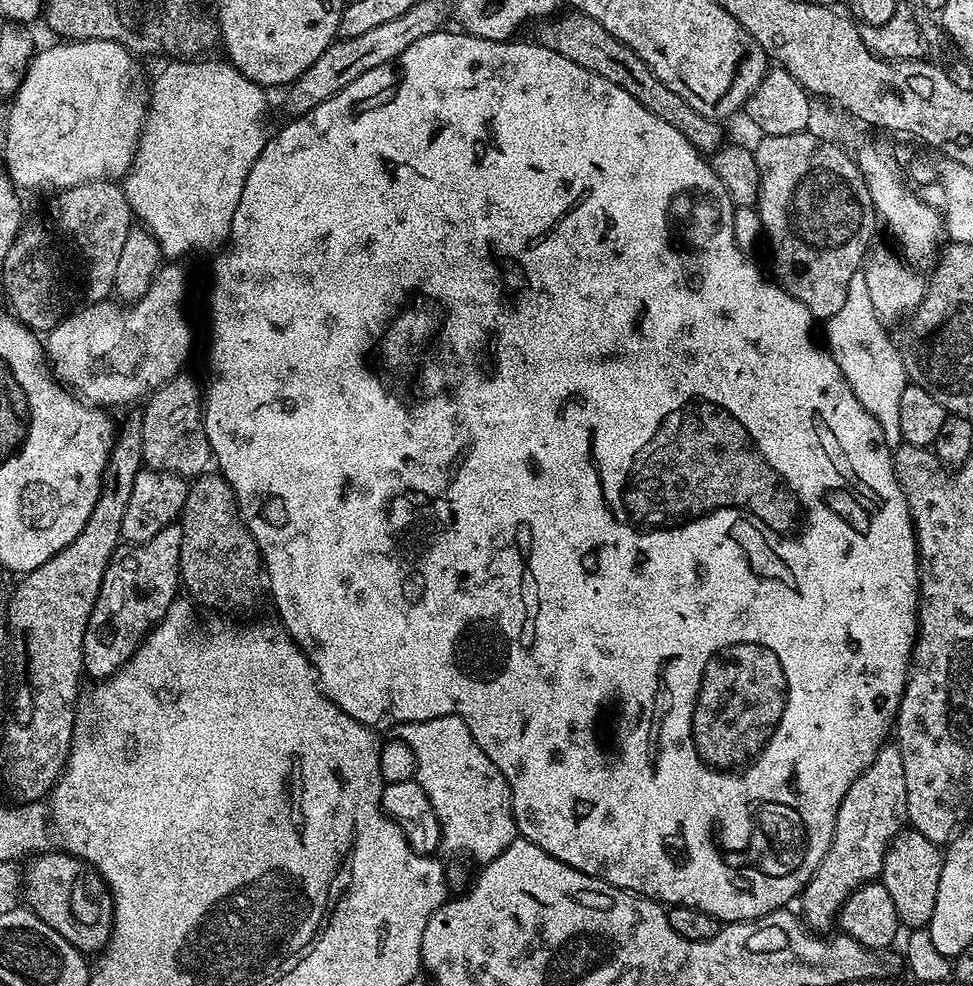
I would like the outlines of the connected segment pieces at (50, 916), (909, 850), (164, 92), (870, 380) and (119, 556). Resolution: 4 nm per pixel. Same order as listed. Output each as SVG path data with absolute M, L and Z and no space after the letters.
M63 850L51 852L33 855L27 861L28 869L22 872L23 903L79 952L99 953L112 937L112 892L96 869L79 856L69 856Z
M908 826L892 839L892 845L888 847L888 853L884 859L882 882L886 890L890 890L890 898L894 901L894 910L898 910L898 918L905 929L915 930L927 928L930 918L934 914L934 902L938 902L938 878L942 878L942 866L944 857L941 849L930 838L918 834L916 829Z
M174 60L168 65L151 83L149 93L148 116L144 123L143 134L137 144L135 158L132 168L124 177L121 188L127 204L131 206L133 215L139 220L139 223L145 227L161 248L161 253L170 260L181 259L190 252L198 250L210 250L216 246L221 247L228 238L230 229L233 226L234 213L238 208L238 201L242 196L242 189L246 184L246 177L250 174L250 168L260 157L262 149L268 137L267 130L264 128L264 116L266 114L266 95L267 91L253 82L252 79L246 78L240 71L221 60Z
M863 271L856 272L850 278L850 290L846 290L846 303L823 325L828 335L826 347L831 352L838 370L846 378L850 390L854 390L854 398L862 402L862 406L882 426L882 434L888 447L895 450L902 442L902 426L900 425L898 401L902 399L902 390L910 382L904 369L904 359L900 356L897 341L892 341L889 329L878 322L878 314L874 314L874 305L870 303L870 293L866 287Z
M179 522L166 526L166 530L150 538L150 542L121 546L113 552L86 626L86 638L82 638L84 670L89 677L93 676L93 681L115 676L177 600L182 588L181 554L182 526Z

